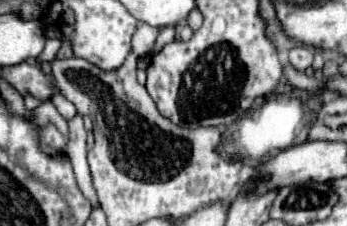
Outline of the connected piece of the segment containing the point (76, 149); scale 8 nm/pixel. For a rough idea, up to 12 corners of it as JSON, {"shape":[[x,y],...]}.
{"shape":[[83,117],[69,121],[65,155],[81,193],[99,207],[87,165]]}

